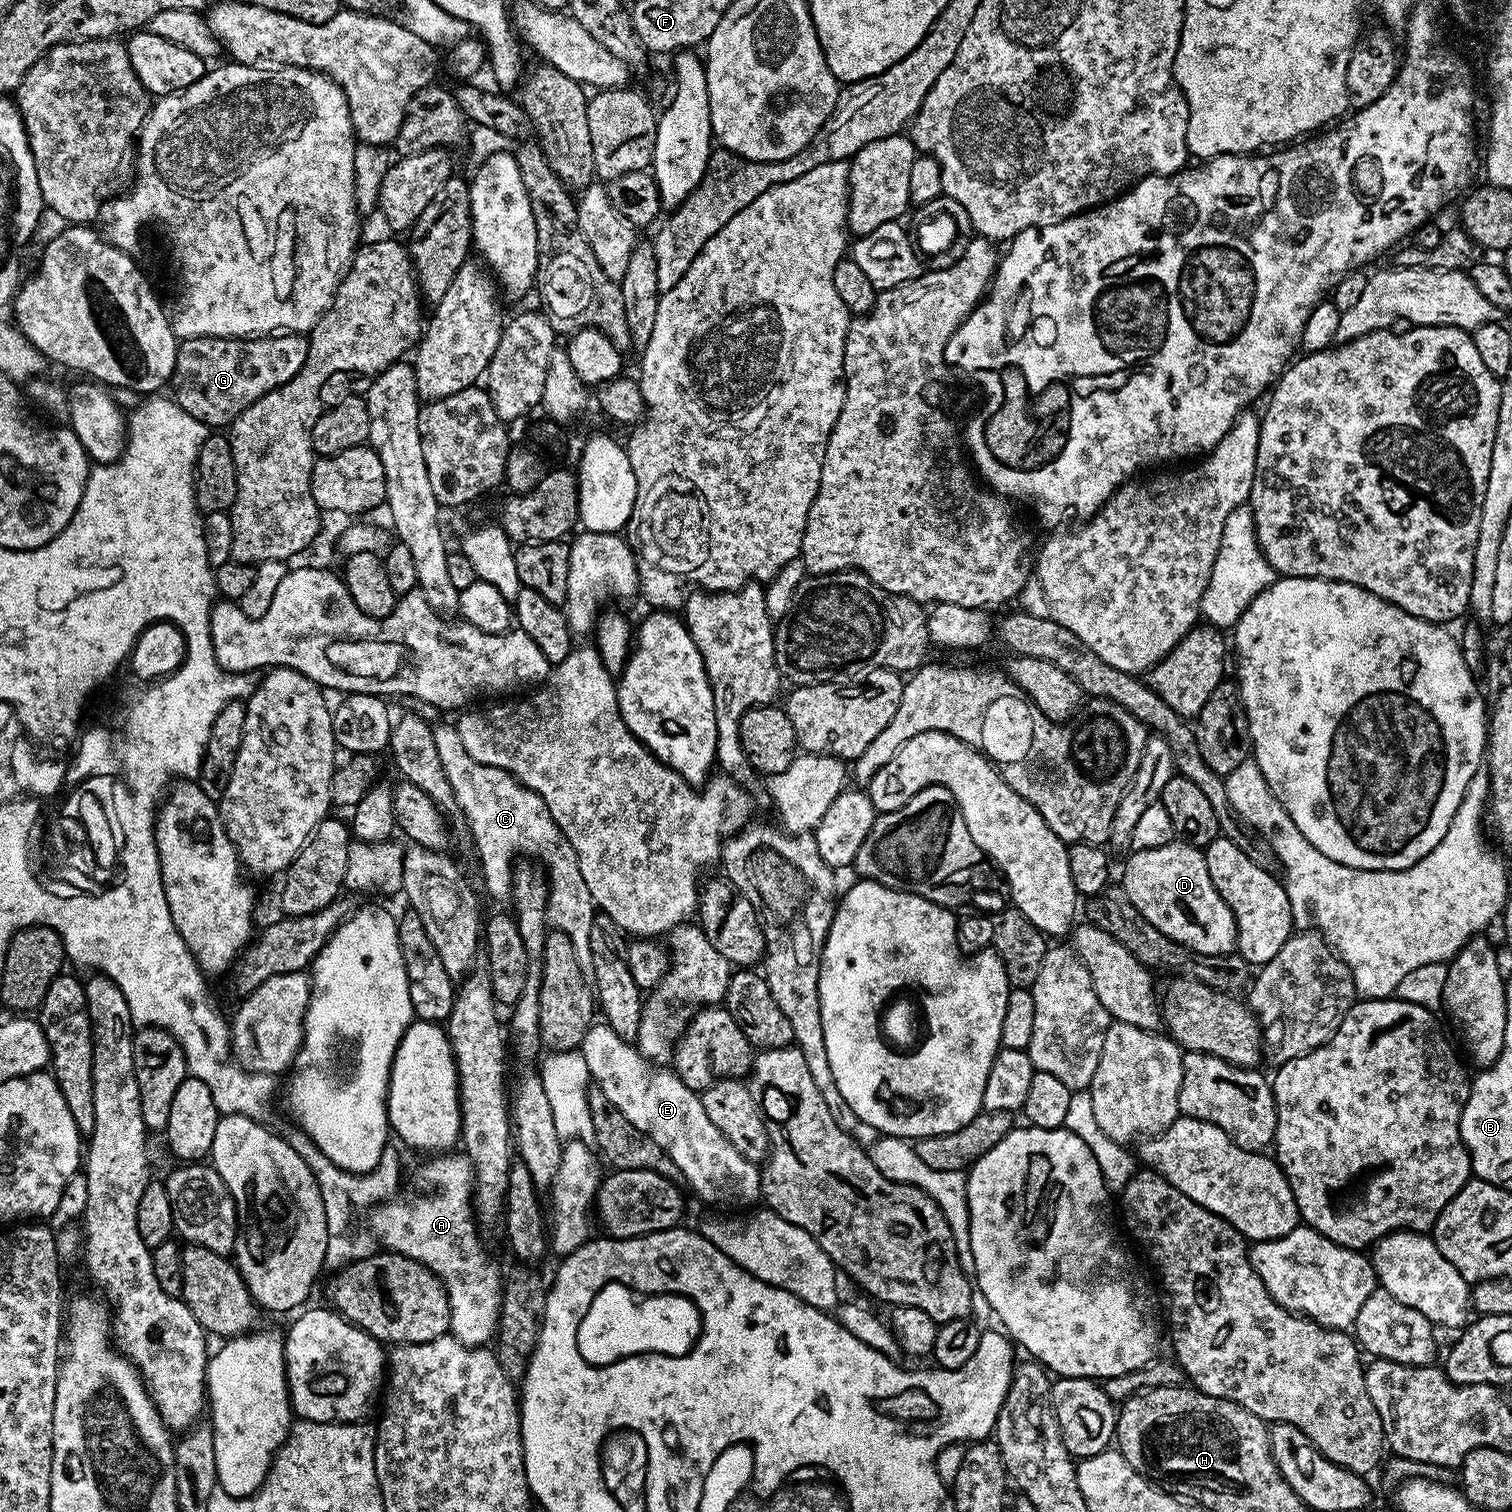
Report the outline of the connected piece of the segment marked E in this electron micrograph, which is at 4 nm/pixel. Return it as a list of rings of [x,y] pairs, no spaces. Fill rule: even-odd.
[[[595,1021],[591,1027],[585,1032],[583,1036],[583,1040],[580,1043],[578,1051],[583,1054],[583,1057],[586,1061],[587,1072],[589,1075],[589,1079],[597,1085],[600,1089],[600,1092],[603,1094],[607,1100],[614,1105],[614,1107],[618,1110],[622,1111],[623,1117],[629,1119],[630,1124],[637,1126],[638,1130],[642,1130],[643,1133],[646,1134],[647,1137],[654,1139],[654,1142],[658,1143],[658,1146],[661,1146],[663,1152],[667,1154],[668,1157],[674,1162],[679,1175],[684,1176],[687,1182],[690,1184],[691,1188],[696,1192],[697,1196],[702,1198],[706,1202],[718,1202],[720,1204],[734,1204],[736,1202],[740,1204],[748,1204],[744,1206],[750,1206],[750,1204],[757,1200],[757,1202],[761,1199],[761,1184],[760,1184],[760,1174],[761,1169],[755,1165],[753,1161],[748,1161],[740,1155],[738,1150],[734,1148],[734,1146],[730,1145],[730,1142],[726,1141],[725,1136],[722,1134],[720,1130],[718,1130],[717,1126],[714,1125],[714,1122],[710,1122],[710,1118],[707,1117],[706,1110],[702,1107],[702,1102],[699,1097],[699,1093],[696,1093],[690,1090],[683,1082],[681,1082],[680,1077],[674,1073],[673,1071],[668,1070],[668,1072],[664,1070],[660,1070],[658,1066],[652,1065],[638,1050],[634,1050],[633,1045],[628,1041],[628,1043],[619,1033],[613,1031],[611,1027],[605,1024],[603,1021]]]

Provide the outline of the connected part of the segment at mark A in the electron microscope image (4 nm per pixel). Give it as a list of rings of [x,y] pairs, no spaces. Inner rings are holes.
[[[456,1154],[431,1159],[434,1161],[420,1172],[425,1186],[436,1188],[436,1192],[377,1204],[368,1214],[368,1227],[381,1249],[422,1262],[444,1283],[450,1302],[451,1335],[464,1344],[484,1346],[495,1337],[498,1327],[502,1272],[500,1276],[480,1241],[481,1229],[472,1207],[472,1164],[463,1154],[452,1155]]]

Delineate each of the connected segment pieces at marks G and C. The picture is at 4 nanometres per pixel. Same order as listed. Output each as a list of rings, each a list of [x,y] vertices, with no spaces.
[[[269,334],[251,338],[234,336],[203,336],[180,340],[176,349],[176,361],[170,381],[171,395],[178,406],[190,414],[190,418],[198,418],[198,422],[208,425],[209,429],[220,430],[231,425],[258,398],[262,398],[270,390],[281,388],[302,370],[308,353],[308,336],[304,334]]]
[[[437,723],[432,733],[438,759],[442,761],[442,770],[446,770],[446,778],[450,778],[450,790],[454,790],[459,815],[464,815],[472,831],[472,840],[476,843],[476,852],[484,867],[485,890],[494,899],[507,901],[512,895],[512,859],[515,856],[537,856],[541,860],[539,863],[546,869],[547,923],[555,931],[568,935],[574,946],[574,954],[578,954],[581,972],[591,973],[590,926],[594,905],[590,890],[586,890],[586,882],[582,879],[582,870],[578,870],[578,854],[574,854],[574,846],[570,846],[570,842],[562,835],[554,818],[550,818],[546,802],[542,802],[538,793],[530,790],[528,785],[519,784],[506,770],[474,762],[474,758],[466,754],[462,738],[458,738],[455,723]]]

